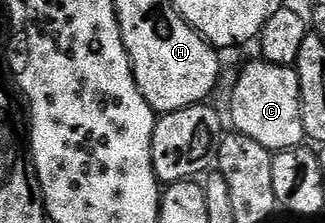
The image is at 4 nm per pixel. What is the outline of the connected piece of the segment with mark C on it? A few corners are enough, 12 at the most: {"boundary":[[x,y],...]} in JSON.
{"boundary":[[255,58],[228,98],[233,131],[303,147],[297,67]]}

